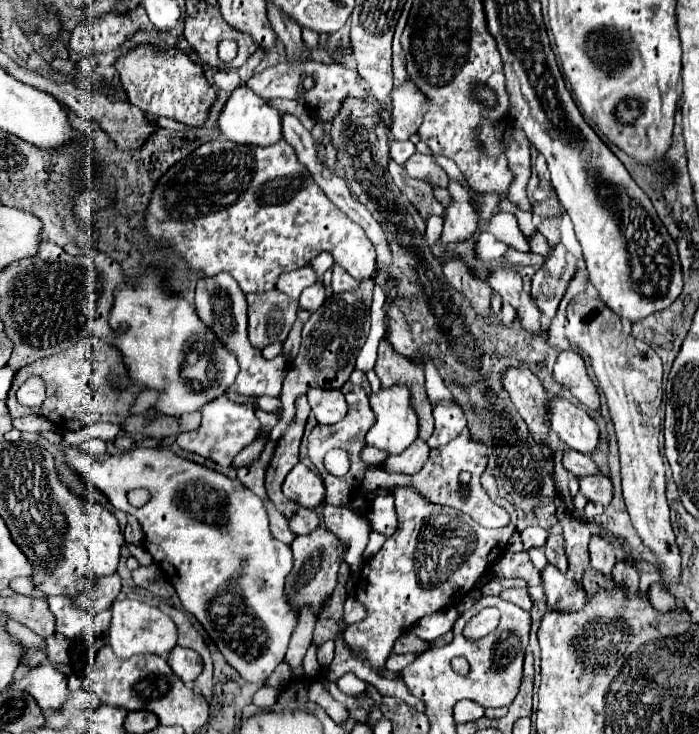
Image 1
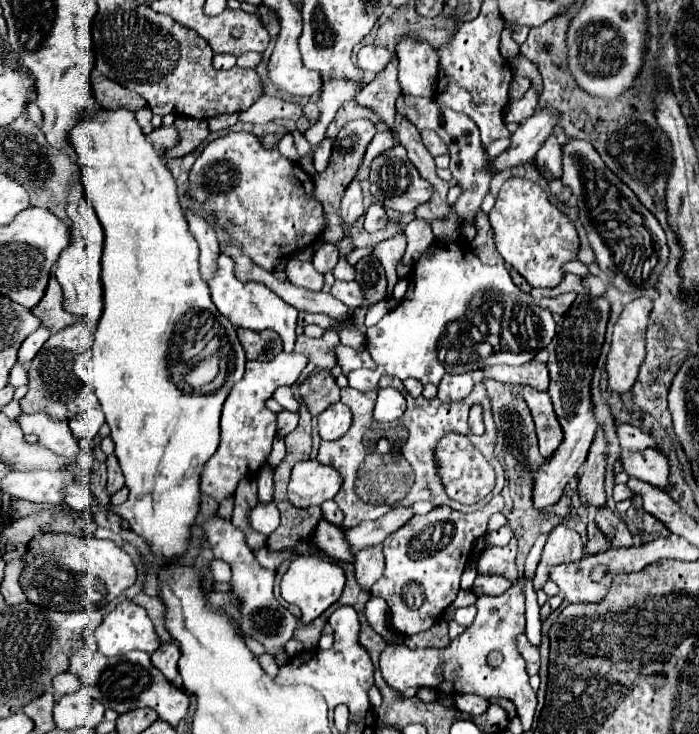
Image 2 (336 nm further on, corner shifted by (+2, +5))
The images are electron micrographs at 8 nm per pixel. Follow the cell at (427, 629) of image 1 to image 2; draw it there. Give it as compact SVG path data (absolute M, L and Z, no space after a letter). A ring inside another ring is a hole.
M468 606L468 608L456 608L452 618L446 616L446 622L456 622L456 624L462 624L462 626L470 626L472 620L476 616L476 606Z

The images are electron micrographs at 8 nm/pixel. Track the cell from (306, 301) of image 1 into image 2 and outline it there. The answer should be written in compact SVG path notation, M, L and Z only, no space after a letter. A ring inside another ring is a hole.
M326 242L326 244L314 254L314 258L312 258L312 264L314 264L314 268L316 268L320 274L332 272L334 266L336 266L336 262L338 262L338 248L336 248L336 244L332 244L332 242Z

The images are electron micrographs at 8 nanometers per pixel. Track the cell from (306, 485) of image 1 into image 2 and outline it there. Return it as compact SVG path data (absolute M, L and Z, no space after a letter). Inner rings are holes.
M304 460L292 468L288 482L288 500L298 508L320 506L334 498L342 486L342 476L332 466L318 460Z

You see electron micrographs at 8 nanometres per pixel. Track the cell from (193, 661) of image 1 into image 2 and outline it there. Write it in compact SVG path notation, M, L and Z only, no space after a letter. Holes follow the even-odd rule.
M164 642L154 654L152 654L152 664L168 678L174 680L178 676L178 660L180 660L180 648L176 644Z

